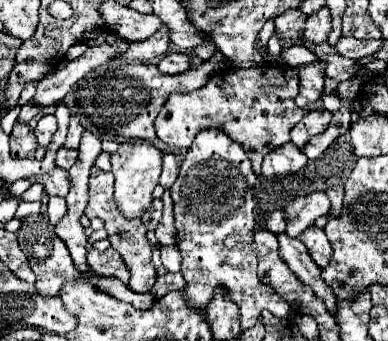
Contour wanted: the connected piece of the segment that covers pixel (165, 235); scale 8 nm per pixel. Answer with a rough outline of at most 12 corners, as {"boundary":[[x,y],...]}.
{"boundary":[[170,190],[164,192],[164,212],[156,238],[162,246],[176,236]]}

